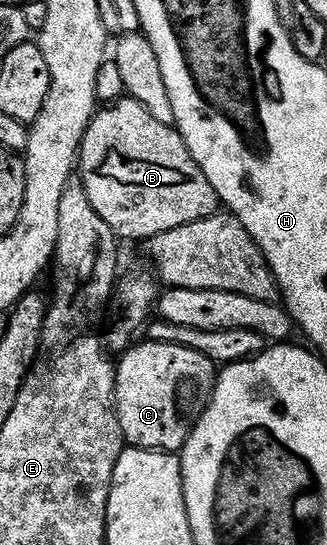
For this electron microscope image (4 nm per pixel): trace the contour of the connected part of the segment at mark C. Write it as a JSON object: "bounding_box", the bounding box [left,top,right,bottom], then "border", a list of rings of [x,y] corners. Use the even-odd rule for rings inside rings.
{"bounding_box":[115,339,217,453],"border":[[[141,339],[132,345],[125,352],[119,353],[118,359],[115,361],[116,366],[116,417],[118,418],[118,426],[122,430],[125,441],[133,448],[149,448],[155,452],[174,452],[179,453],[184,447],[186,438],[192,432],[196,420],[204,413],[204,407],[208,404],[208,400],[212,397],[212,387],[216,384],[217,365],[206,354],[202,354],[193,348],[187,348],[181,344],[174,344],[166,340],[149,340]]]}

